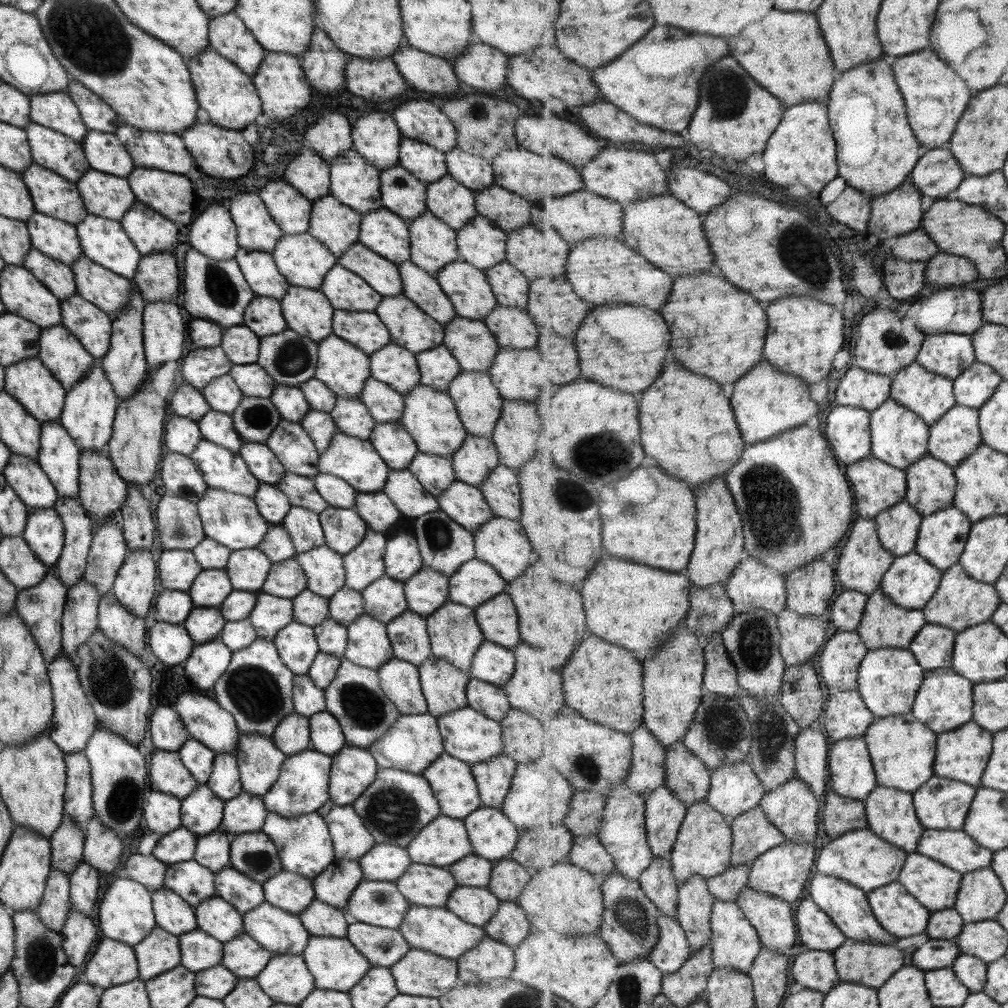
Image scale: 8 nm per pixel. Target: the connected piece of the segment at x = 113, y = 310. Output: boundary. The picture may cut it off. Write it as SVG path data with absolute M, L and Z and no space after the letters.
M81 255L71 266L76 294L105 312L117 317L129 303L132 284L126 278L105 270Z

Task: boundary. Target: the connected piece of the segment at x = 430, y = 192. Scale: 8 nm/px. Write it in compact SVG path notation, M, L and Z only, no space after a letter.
M445 174L439 180L426 184L426 208L435 218L444 222L451 230L463 228L476 214L474 192L455 182Z

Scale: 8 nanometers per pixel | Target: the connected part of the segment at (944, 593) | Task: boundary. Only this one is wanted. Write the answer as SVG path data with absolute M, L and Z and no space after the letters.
M959 562L951 569L944 571L940 589L923 611L928 622L947 626L960 633L969 627L991 621L1001 603L1002 600L995 585L979 582L969 577Z

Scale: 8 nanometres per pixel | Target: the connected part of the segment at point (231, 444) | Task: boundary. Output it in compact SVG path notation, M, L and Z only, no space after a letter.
M209 409L197 422L201 439L237 453L245 443L233 429L229 414Z

